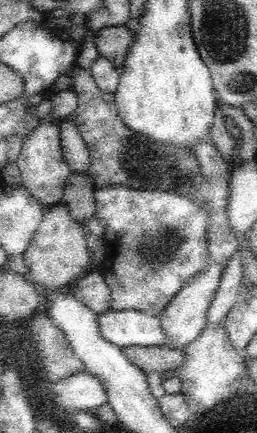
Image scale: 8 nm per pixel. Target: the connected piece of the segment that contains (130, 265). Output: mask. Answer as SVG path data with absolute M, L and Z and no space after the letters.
M105 185L94 188L94 205L95 213L94 217L101 220L100 223L104 225L105 232L101 238L106 247L106 253L104 259L99 264L100 271L104 275L105 281L110 288L111 294L111 310L137 310L142 314L148 316L159 317L164 313L166 305L173 301L174 297L181 291L182 285L186 284L197 272L203 271L207 267L209 260L208 252L208 239L206 235L208 225L208 210L194 198L178 192L176 190L141 190L132 189L125 185Z

